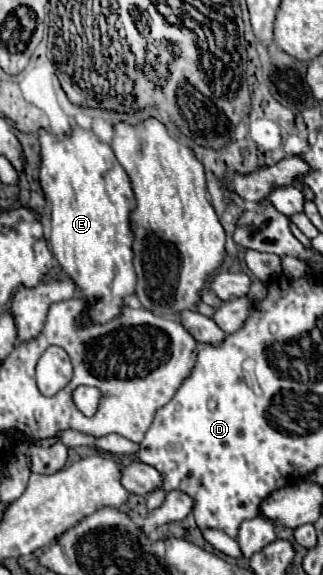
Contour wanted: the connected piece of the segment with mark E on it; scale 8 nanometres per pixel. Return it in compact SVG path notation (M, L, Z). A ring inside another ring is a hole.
M71 125L63 135L55 135L49 129L39 129L41 143L41 187L45 199L51 203L51 245L53 255L65 273L77 283L79 291L87 299L99 299L91 307L91 319L105 323L115 315L121 315L123 297L135 291L135 271L133 271L133 235L129 229L129 213L135 207L135 197L131 189L129 175L123 171L121 163L115 159L111 145L103 143L93 129L83 129L81 125Z

